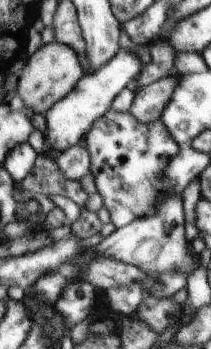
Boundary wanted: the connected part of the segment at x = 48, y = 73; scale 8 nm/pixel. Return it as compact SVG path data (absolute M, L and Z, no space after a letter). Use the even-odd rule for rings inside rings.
M58 41L42 45L23 65L19 80L18 102L28 106L36 114L46 116L58 102L73 93L85 74L80 56L73 47Z

